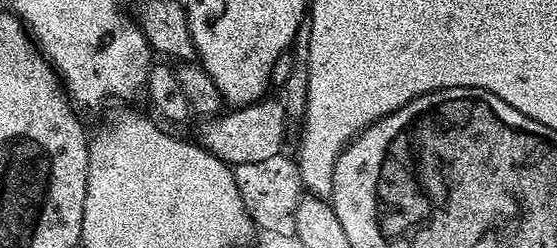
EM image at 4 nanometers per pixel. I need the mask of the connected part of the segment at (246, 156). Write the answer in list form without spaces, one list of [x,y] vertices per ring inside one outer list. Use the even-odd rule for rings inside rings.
[[[265,96],[259,102],[252,102],[248,106],[229,109],[215,118],[204,118],[201,126],[197,128],[195,141],[218,160],[227,162],[235,167],[242,164],[256,164],[278,156],[285,149],[284,136],[288,132],[290,119],[284,110],[283,101]]]

